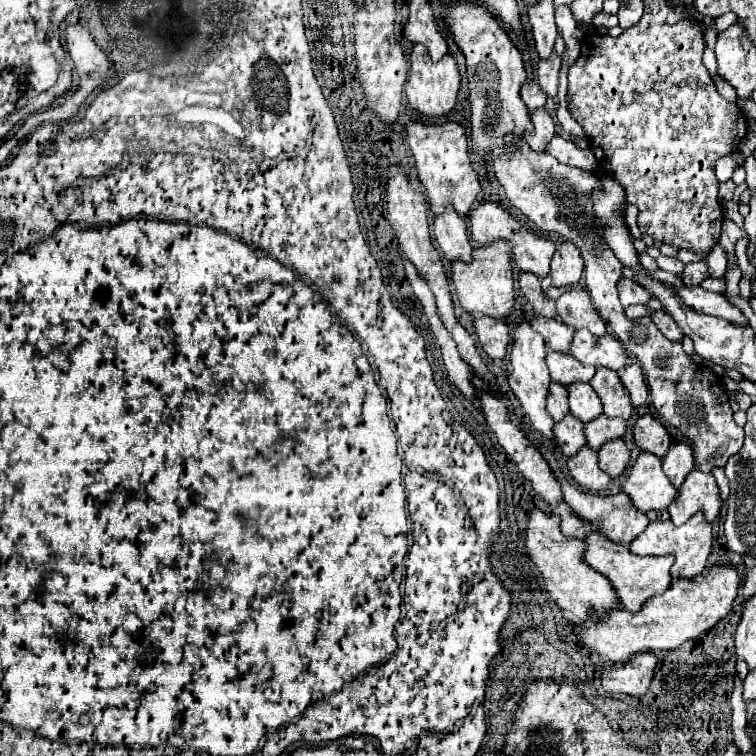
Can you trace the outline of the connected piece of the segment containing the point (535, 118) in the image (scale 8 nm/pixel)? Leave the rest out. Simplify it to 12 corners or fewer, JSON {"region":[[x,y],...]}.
{"region":[[546,108],[530,112],[534,130],[524,140],[534,152],[544,152],[554,136],[554,120]]}

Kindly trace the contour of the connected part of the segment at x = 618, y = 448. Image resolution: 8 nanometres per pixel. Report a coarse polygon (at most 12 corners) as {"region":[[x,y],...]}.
{"region":[[622,438],[598,450],[598,466],[618,478],[630,460],[630,448]]}

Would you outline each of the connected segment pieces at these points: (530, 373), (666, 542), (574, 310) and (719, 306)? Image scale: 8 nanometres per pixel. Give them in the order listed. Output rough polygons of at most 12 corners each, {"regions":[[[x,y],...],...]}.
{"regions":[[[514,330],[508,376],[532,426],[554,438],[542,336]],[[702,512],[678,528],[650,522],[630,544],[638,556],[674,556],[670,574],[696,578],[710,548]],[[568,290],[556,300],[560,320],[572,328],[606,334],[586,290]],[[674,286],[682,304],[698,313],[748,325],[743,313],[720,293]]]}

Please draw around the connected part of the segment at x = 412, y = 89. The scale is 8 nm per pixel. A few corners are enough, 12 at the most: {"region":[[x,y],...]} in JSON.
{"region":[[426,46],[410,54],[408,104],[426,116],[454,108],[460,72]]}

